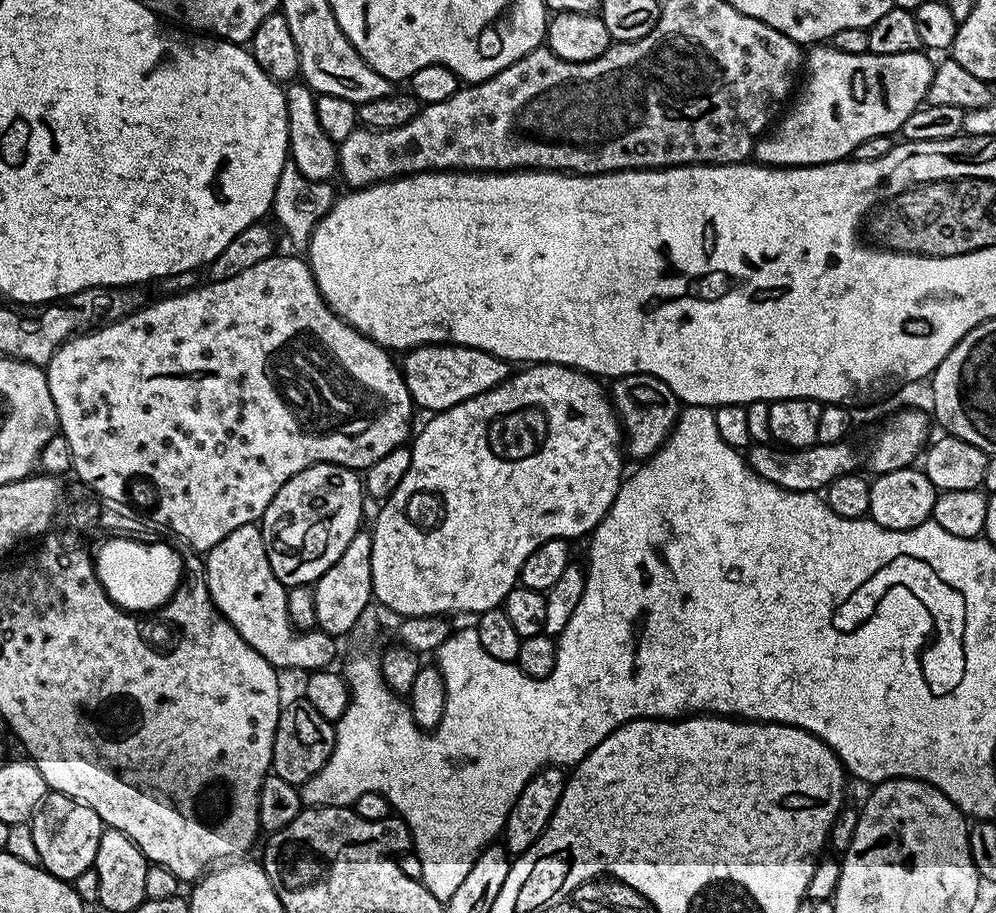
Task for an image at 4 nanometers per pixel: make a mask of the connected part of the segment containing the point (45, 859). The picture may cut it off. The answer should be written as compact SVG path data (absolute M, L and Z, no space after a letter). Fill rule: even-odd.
M49 791L30 821L35 849L38 850L40 867L60 880L74 882L82 870L93 867L98 854L98 842L105 830L105 823L90 806L78 802L61 792Z

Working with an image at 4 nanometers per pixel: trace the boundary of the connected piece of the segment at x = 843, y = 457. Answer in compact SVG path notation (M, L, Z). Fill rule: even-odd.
M753 443L747 449L746 459L748 467L753 468L766 482L774 482L774 486L782 486L786 490L795 492L819 493L827 488L834 478L847 472L855 472L861 466L851 443L842 444L813 444L811 448L797 448L789 450L783 446L773 446L771 443Z

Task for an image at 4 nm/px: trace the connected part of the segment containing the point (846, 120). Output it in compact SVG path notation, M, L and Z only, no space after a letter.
M816 46L809 52L812 53L806 56L808 81L804 93L795 97L796 105L794 100L770 134L757 139L754 153L757 164L807 168L847 160L866 138L899 133L906 118L928 99L934 64L924 57L923 51L875 56L870 51L842 54L842 50L831 46Z

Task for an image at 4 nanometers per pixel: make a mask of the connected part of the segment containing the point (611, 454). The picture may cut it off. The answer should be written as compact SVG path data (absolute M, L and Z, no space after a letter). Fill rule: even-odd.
M528 364L521 368L524 368L521 372L513 371L508 379L489 392L466 398L466 402L458 402L458 406L435 413L431 417L432 421L419 429L424 435L424 616L448 618L459 612L479 614L501 607L506 594L517 587L526 558L530 558L530 554L534 554L542 542L572 542L575 536L587 537L610 510L626 475L622 429L609 393L600 385L603 383L586 372L561 364Z

